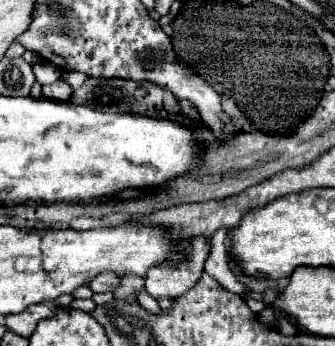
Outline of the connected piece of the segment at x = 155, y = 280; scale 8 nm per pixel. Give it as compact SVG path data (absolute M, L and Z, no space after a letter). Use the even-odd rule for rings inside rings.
M188 238L188 250L192 250L192 258L188 262L180 262L180 266L152 266L146 274L146 292L156 300L166 296L170 300L188 292L202 276L204 262L210 252L210 238Z

